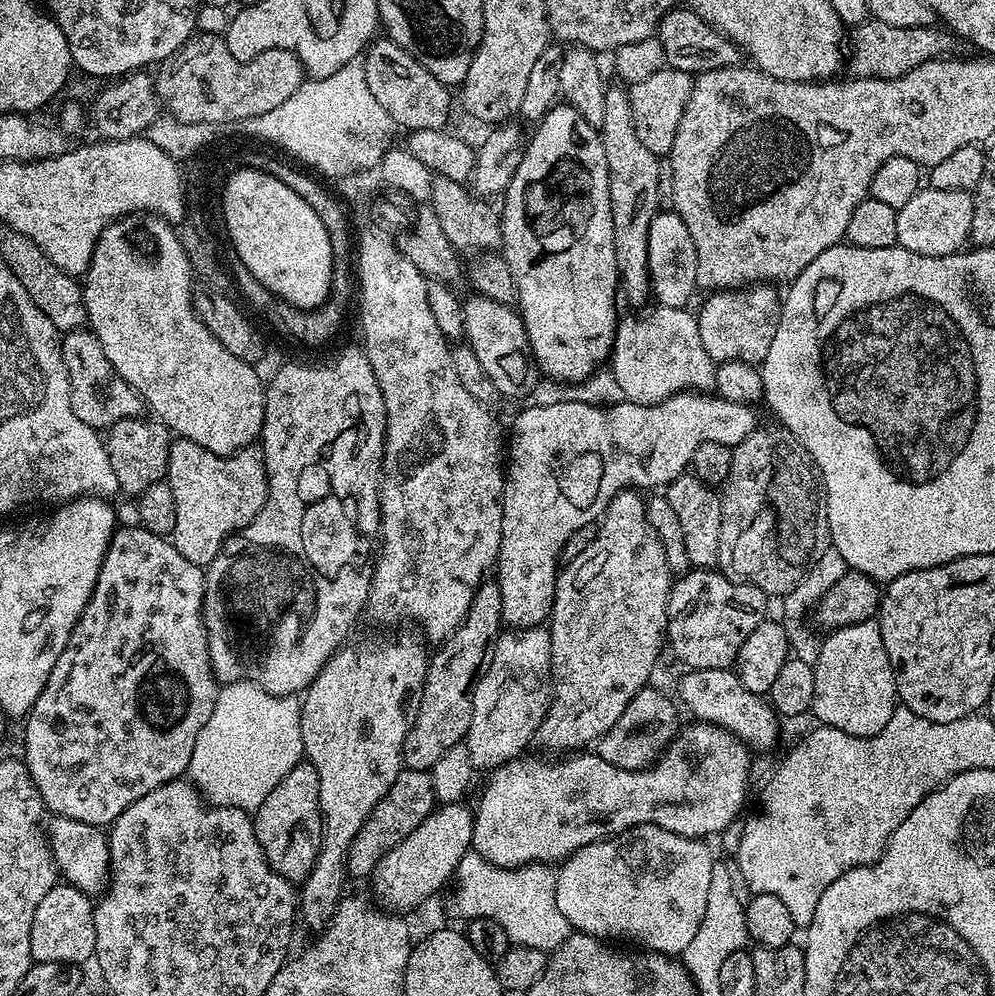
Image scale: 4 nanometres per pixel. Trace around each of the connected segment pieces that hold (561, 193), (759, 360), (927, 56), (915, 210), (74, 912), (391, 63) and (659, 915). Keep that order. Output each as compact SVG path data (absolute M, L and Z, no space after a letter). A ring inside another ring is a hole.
M567 102L557 103L549 108L546 115L535 125L536 133L530 136L523 149L520 165L514 178L508 183L502 193L504 208L500 212L502 226L502 255L510 266L510 274L516 287L516 304L524 329L528 335L528 345L532 348L532 358L536 367L549 380L561 381L566 385L580 384L590 378L595 372L601 371L609 363L612 347L616 342L616 296L618 300L618 273L616 271L616 251L614 250L614 222L610 210L610 186L608 185L608 167L606 154L600 141L597 125L586 122L578 110L574 110Z
M749 286L735 290L721 290L711 293L708 301L701 306L696 316L698 322L698 334L702 334L702 346L706 346L706 354L719 363L746 362L757 366L767 361L770 354L770 346L776 342L776 331L780 321L782 307L781 293L776 293L772 286Z
M865 19L855 25L850 32L850 44L852 40L852 57L847 57L846 68L849 68L853 77L869 80L889 80L898 78L918 66L922 66L931 60L939 60L947 57L952 48L954 36L951 31L939 32L933 26L922 28L903 28L902 26L886 26L881 20Z
M931 186L921 187L896 214L898 218L899 247L914 254L949 256L961 251L969 243L975 202L972 192L962 190L938 190ZM965 243L965 244L964 244Z
M67 882L57 883L34 910L34 922L30 926L33 961L58 962L69 966L83 965L83 960L91 961L96 951L93 907L89 893L80 892Z
M377 39L374 47L367 53L369 62L376 64L376 68L368 62L363 65L366 79L374 81L374 91L383 109L390 114L397 126L408 132L418 130L439 132L447 129L448 115L452 112L452 96L448 93L451 92L449 85L438 82L438 78L434 78L434 74L430 74L430 70L426 70L422 62L415 60L392 39L383 39Z
M640 824L633 828L630 834L621 834L615 838L599 840L590 846L584 846L563 861L556 872L558 910L562 910L562 918L566 918L566 922L575 931L584 932L588 936L597 938L611 938L613 941L629 940L632 943L629 945L639 946L649 952L658 952L661 956L679 957L686 950L686 946L690 946L694 934L698 934L698 926L702 926L702 918L706 914L706 898L710 895L710 870L714 863L714 857L712 857L711 850L704 844L707 843L703 839L686 838L682 834L662 830L656 824Z

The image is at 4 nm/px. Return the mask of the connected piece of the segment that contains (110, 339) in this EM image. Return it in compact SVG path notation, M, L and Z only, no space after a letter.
M129 214L114 221L96 239L96 249L82 280L84 305L88 311L87 323L90 325L90 331L98 338L106 358L110 358L110 366L114 366L117 374L140 395L150 412L152 408L151 415L155 419L168 427L177 437L194 442L219 456L231 456L234 452L240 452L243 448L255 445L261 439L264 430L264 390L266 384L265 381L260 381L259 374L255 372L257 369L253 365L234 358L234 354L230 354L230 350L226 350L226 346L222 346L222 342L218 342L218 338L214 338L214 334L210 334L210 330L200 320L194 307L193 266L184 249L181 233L176 233L172 228L175 227L161 216Z

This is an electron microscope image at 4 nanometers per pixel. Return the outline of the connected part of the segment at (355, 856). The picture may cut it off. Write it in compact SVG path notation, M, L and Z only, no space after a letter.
M413 768L401 770L394 786L381 798L378 806L374 806L370 818L366 818L366 822L358 830L348 851L347 875L371 877L382 857L412 830L418 830L420 823L434 811L437 804L432 777L428 772Z

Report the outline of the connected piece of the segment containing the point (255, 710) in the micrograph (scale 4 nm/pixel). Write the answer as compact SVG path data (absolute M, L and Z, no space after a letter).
M245 680L223 685L217 691L216 705L210 718L206 718L206 726L202 726L202 734L198 734L198 742L194 742L194 754L186 773L187 779L209 805L241 808L252 814L266 802L270 790L305 759L300 705L296 696L275 696Z

